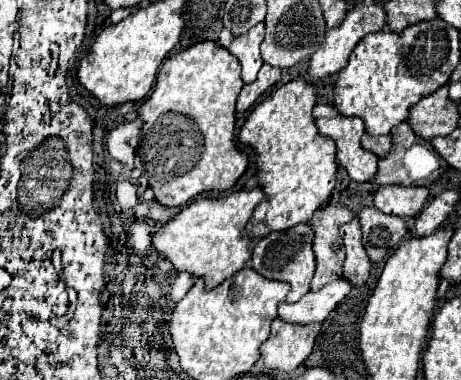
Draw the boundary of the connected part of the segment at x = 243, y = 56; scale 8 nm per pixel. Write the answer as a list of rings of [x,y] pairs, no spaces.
[[[259,23],[253,29],[249,29],[245,35],[239,35],[233,39],[229,53],[233,53],[241,63],[241,79],[243,83],[253,83],[257,79],[257,71],[263,65],[259,45],[265,37],[265,25]]]

